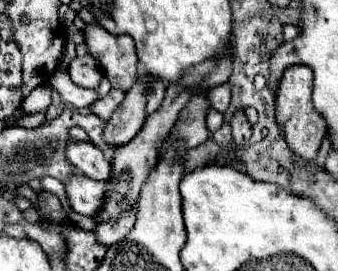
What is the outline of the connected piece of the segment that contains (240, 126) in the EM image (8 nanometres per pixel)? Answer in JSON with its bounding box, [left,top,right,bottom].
[229,109,251,143]

